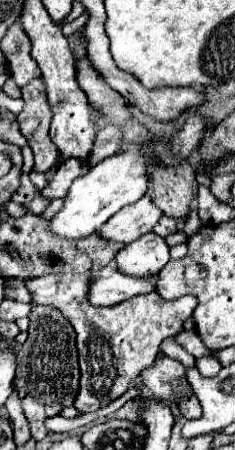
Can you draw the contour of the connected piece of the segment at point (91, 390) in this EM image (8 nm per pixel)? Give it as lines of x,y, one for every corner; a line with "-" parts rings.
47,274
27,280
25,286
33,296
33,304
57,308
77,334
81,382
75,408
79,414
97,412
111,400
119,398
129,384
153,364
159,344
183,328
183,322
191,316
197,304
193,296
181,296
179,300
167,302
153,291
115,306
93,306
89,302
89,274

